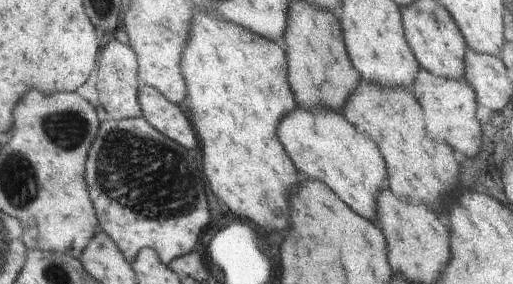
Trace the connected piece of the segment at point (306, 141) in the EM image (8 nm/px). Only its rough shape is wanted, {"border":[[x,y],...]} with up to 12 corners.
{"border":[[300,108],[282,142],[374,223],[386,166],[340,112]]}

